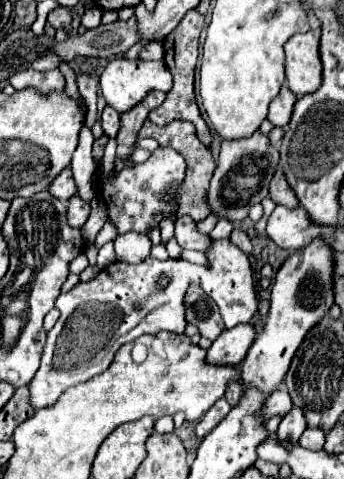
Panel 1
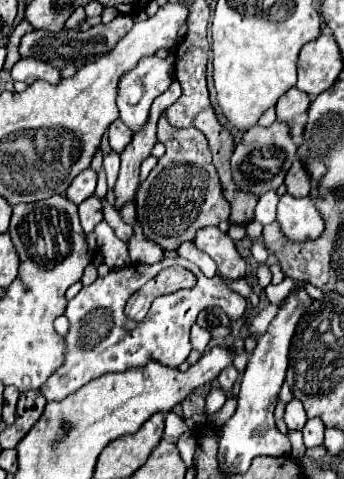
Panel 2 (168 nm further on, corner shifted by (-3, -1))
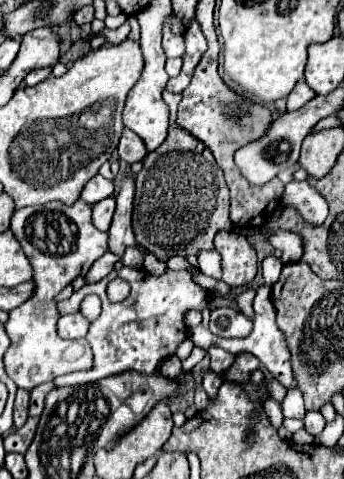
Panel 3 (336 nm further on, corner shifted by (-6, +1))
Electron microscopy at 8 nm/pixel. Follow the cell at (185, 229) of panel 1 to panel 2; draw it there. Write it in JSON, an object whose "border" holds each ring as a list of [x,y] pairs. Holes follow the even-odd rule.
{"border":[[[217,226],[203,228],[203,232],[199,232],[199,236],[195,238],[195,246],[207,252],[217,262],[221,278],[225,280],[245,278],[247,272],[245,258],[239,254],[235,242]]]}

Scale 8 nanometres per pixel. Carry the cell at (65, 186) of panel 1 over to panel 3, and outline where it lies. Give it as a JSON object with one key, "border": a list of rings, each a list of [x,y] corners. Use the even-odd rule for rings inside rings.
{"border":[[[96,174],[94,178],[90,178],[90,182],[86,182],[86,186],[82,188],[80,200],[84,200],[86,204],[96,204],[108,196],[112,196],[114,192],[114,184],[106,178],[102,178],[100,174]]]}

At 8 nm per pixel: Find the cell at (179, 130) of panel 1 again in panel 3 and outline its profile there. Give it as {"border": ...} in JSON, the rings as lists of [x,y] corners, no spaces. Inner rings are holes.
{"border":[[[164,90],[164,102],[170,108],[168,138],[160,148],[146,154],[144,168],[136,176],[136,198],[134,198],[134,214],[132,214],[134,234],[138,244],[142,244],[148,252],[156,254],[160,260],[166,260],[174,254],[186,256],[186,254],[196,254],[198,250],[208,250],[212,248],[212,240],[218,230],[232,230],[232,222],[228,218],[230,214],[228,186],[220,166],[216,164],[208,146],[204,146],[200,140],[194,140],[192,134],[186,134],[186,130],[176,126],[176,106],[180,98],[182,94],[172,94]]]}

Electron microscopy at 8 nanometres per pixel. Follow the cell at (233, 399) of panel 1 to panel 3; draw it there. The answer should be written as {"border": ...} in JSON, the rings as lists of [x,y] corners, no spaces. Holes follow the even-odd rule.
{"border":[[[218,346],[208,348],[208,354],[210,354],[210,366],[212,366],[212,370],[214,370],[218,376],[226,374],[228,368],[234,364],[234,356],[232,356],[230,352],[218,348]]]}

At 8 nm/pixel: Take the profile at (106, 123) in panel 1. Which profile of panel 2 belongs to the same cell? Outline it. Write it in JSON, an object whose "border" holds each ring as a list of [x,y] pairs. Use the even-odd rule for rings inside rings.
{"border":[[[115,120],[115,124],[111,124],[111,128],[107,130],[107,134],[109,134],[109,144],[111,144],[111,148],[117,152],[117,154],[121,154],[123,150],[125,150],[125,146],[131,142],[131,138],[133,138],[133,132],[121,122],[121,120]]]}

